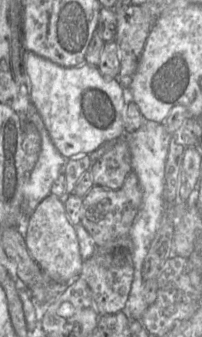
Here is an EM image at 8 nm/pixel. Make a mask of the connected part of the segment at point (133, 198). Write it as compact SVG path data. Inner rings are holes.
M132 170L126 177L121 188L107 189L93 185L83 197L82 217L80 223L93 238L97 248L104 247L118 239L129 236L132 223L142 203L142 190L137 174Z

